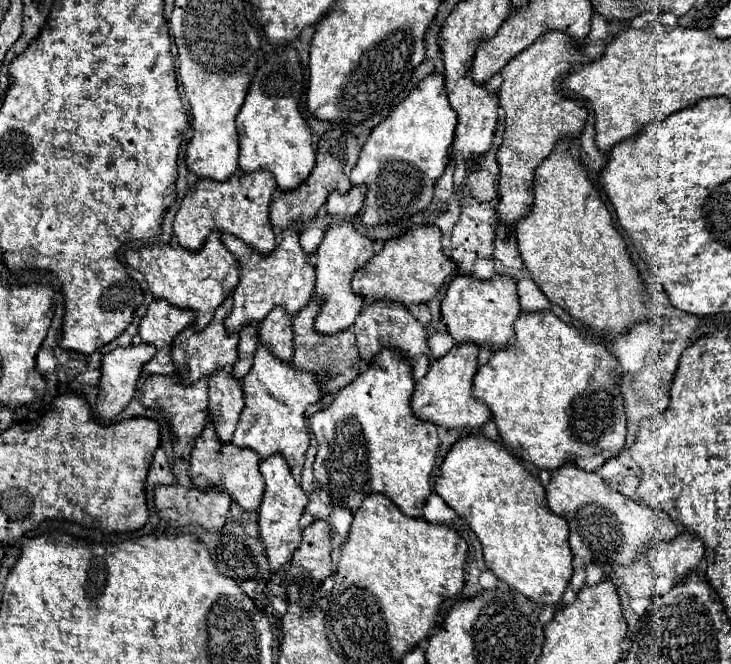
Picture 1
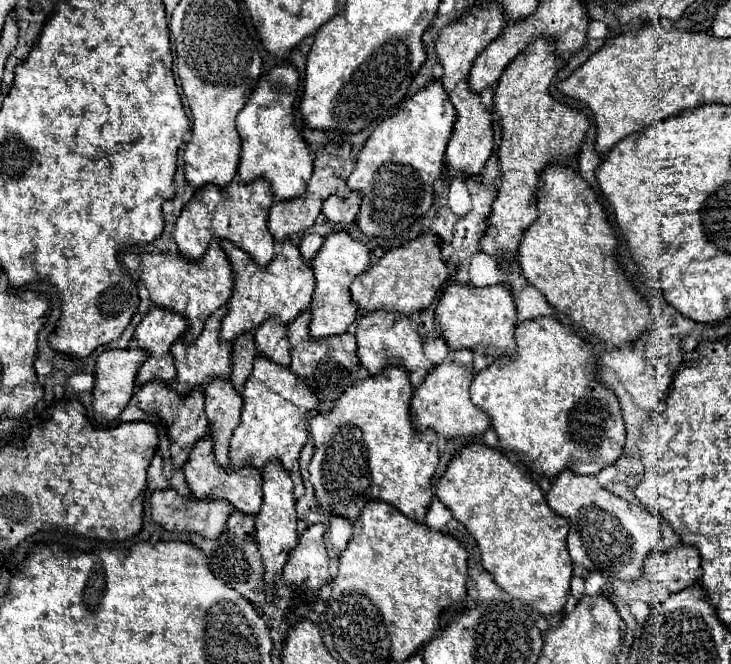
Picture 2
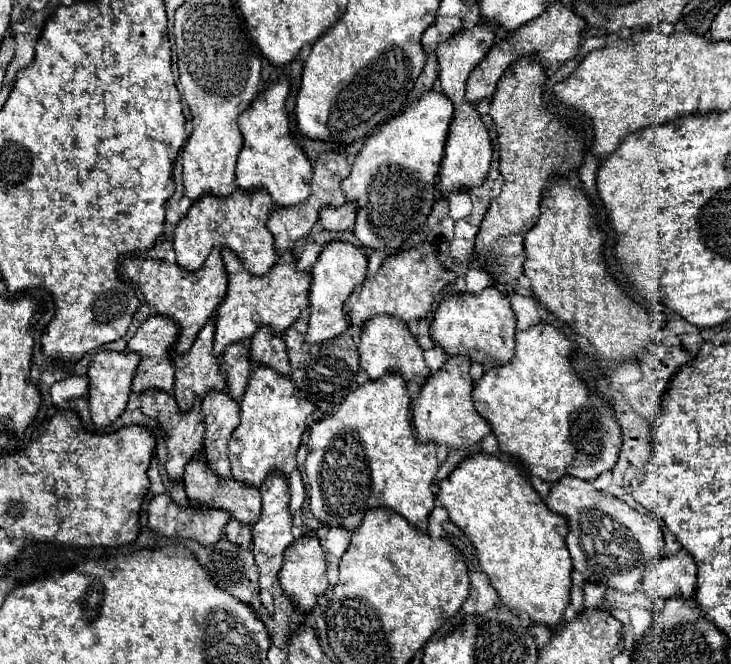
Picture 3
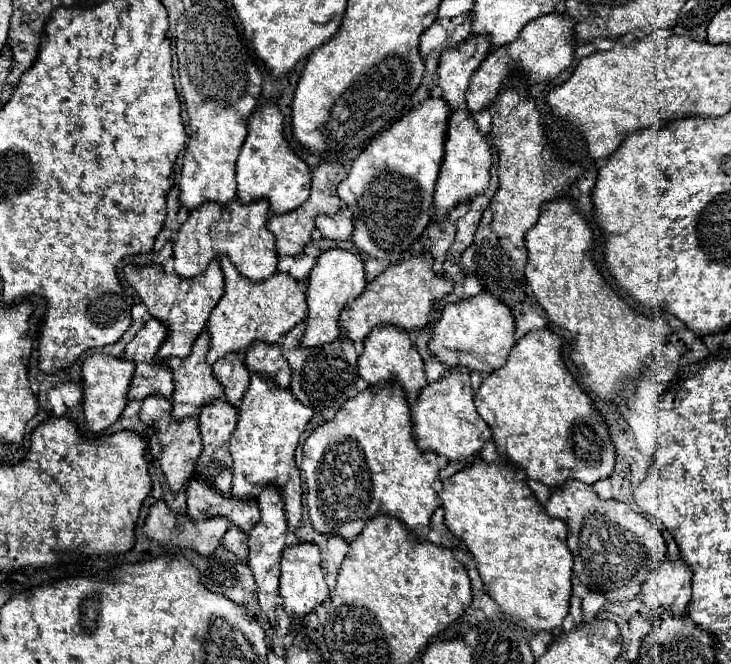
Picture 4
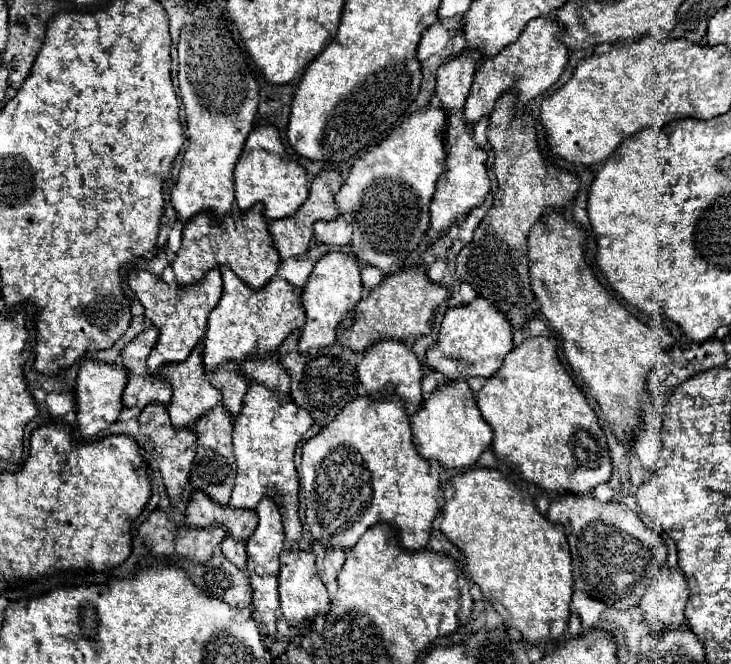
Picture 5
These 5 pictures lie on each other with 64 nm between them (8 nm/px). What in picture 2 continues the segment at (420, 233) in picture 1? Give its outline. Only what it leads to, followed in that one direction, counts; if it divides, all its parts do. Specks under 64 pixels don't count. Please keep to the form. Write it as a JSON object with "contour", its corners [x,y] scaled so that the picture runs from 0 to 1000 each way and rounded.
{"contour":[[[575,352],[572,358],[561,361],[553,370],[534,373],[514,398],[501,404],[495,413],[484,419],[479,428],[482,452],[490,458],[492,473],[509,470],[509,467],[534,467],[547,473],[566,473],[580,464],[585,464],[599,437],[610,422],[616,422],[624,413],[624,404],[618,404],[613,395],[602,386],[602,361],[596,352]]]}

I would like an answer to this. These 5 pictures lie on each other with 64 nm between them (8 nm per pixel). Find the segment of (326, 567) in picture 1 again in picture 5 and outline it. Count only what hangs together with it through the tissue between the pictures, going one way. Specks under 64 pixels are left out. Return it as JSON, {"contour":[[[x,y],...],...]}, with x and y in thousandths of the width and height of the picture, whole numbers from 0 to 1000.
{"contour":[[[389,828],[383,837],[383,867],[380,867],[380,892],[386,925],[394,940],[413,940],[427,934],[435,922],[449,922],[449,892],[443,877],[432,858],[432,837],[424,828]]]}

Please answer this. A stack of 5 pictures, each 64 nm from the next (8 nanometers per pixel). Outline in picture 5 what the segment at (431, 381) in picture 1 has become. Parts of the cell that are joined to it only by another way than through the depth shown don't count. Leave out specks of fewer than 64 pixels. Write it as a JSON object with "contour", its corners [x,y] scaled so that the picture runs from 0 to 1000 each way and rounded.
{"contour":[[[610,572],[599,581],[577,614],[561,627],[566,669],[575,687],[596,690],[610,705],[643,705],[673,666],[673,645],[662,636],[651,614],[648,593],[637,572]]]}

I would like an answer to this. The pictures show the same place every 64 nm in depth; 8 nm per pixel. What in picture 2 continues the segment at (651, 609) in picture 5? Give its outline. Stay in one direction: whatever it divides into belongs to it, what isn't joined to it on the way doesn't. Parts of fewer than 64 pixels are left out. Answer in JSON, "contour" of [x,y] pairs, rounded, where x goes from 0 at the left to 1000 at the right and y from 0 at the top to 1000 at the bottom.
{"contour":[[[927,816],[908,831],[895,828],[892,837],[886,840],[886,861],[884,864],[892,877],[906,877],[914,886],[914,892],[930,892],[930,889],[947,883],[947,877],[952,877],[952,858],[955,855],[958,855],[955,825],[936,819],[936,816]]]}

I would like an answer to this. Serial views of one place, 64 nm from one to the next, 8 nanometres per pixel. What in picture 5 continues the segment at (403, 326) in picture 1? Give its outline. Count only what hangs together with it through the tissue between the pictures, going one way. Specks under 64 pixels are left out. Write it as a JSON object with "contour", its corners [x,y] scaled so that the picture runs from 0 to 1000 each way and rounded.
{"contour":[[[523,509],[520,515],[509,518],[492,539],[490,566],[492,566],[492,575],[501,581],[503,593],[544,593],[564,620],[572,617],[577,608],[575,581],[577,581],[580,560],[577,560],[575,542],[553,512]]]}

